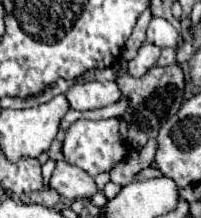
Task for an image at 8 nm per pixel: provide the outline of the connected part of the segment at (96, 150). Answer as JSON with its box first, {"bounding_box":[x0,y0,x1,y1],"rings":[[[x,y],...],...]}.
{"bounding_box":[63,119,129,177],"rings":[[[79,119],[65,133],[65,141],[63,141],[63,157],[65,157],[65,161],[71,163],[71,165],[77,165],[79,169],[83,169],[85,173],[89,173],[93,177],[97,173],[111,171],[127,155],[129,155],[129,149],[125,145],[123,137],[119,135],[119,119],[105,119],[105,121]]]}

